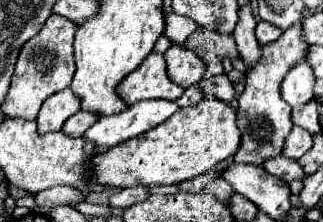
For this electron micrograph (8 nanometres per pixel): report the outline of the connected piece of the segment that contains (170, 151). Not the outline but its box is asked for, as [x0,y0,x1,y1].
[91,98,241,188]

